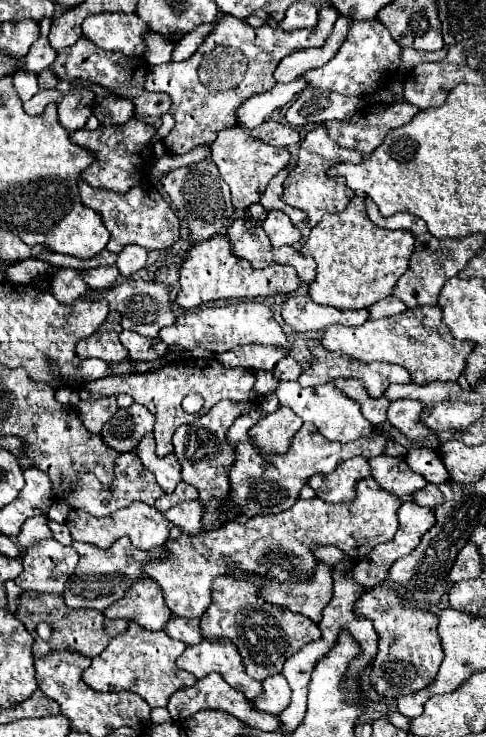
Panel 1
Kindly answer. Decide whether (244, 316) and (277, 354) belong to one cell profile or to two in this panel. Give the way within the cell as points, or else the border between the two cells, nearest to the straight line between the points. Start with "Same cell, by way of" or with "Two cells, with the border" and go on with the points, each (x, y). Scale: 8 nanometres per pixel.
Two cells, with the border (215, 356), (219, 353), (230, 351), (232, 350), (232, 348), (238, 347), (239, 345), (251, 343), (282, 347), (285, 351), (289, 351)

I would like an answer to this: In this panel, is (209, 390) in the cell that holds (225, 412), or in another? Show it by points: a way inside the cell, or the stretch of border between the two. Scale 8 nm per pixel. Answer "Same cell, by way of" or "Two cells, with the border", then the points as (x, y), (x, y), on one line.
Two cells, with the border (173, 452), (172, 438), (176, 430), (182, 424), (194, 422), (194, 420), (207, 414), (220, 400), (228, 399), (233, 403), (258, 402)

